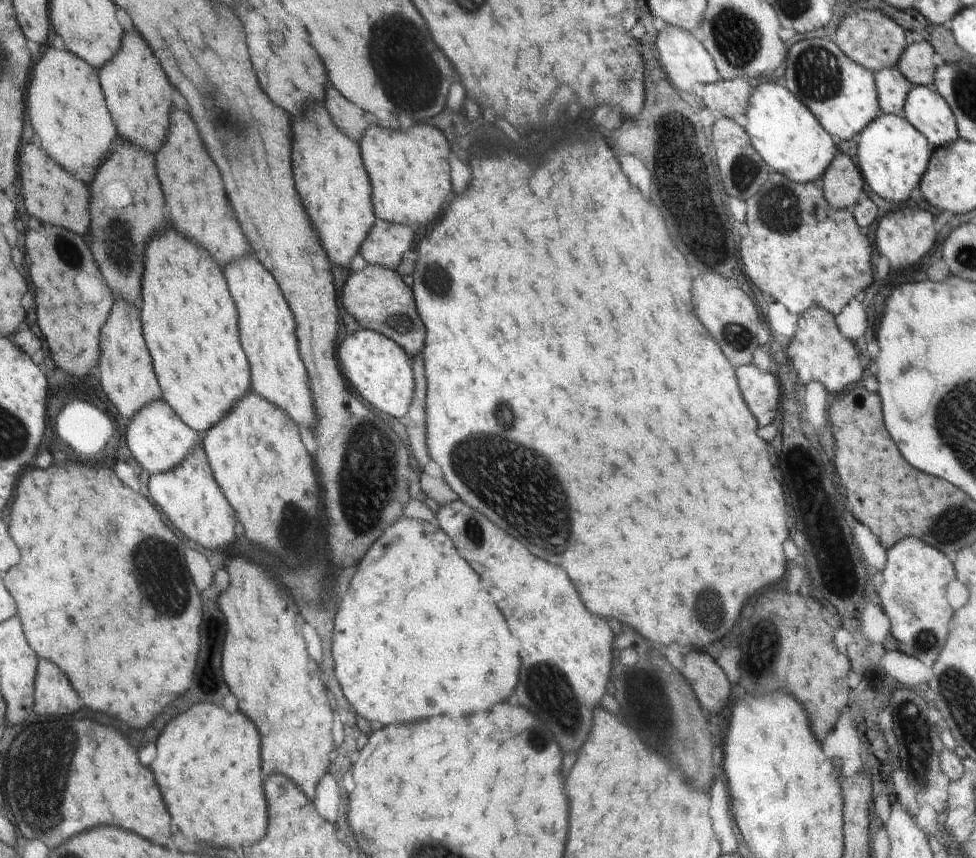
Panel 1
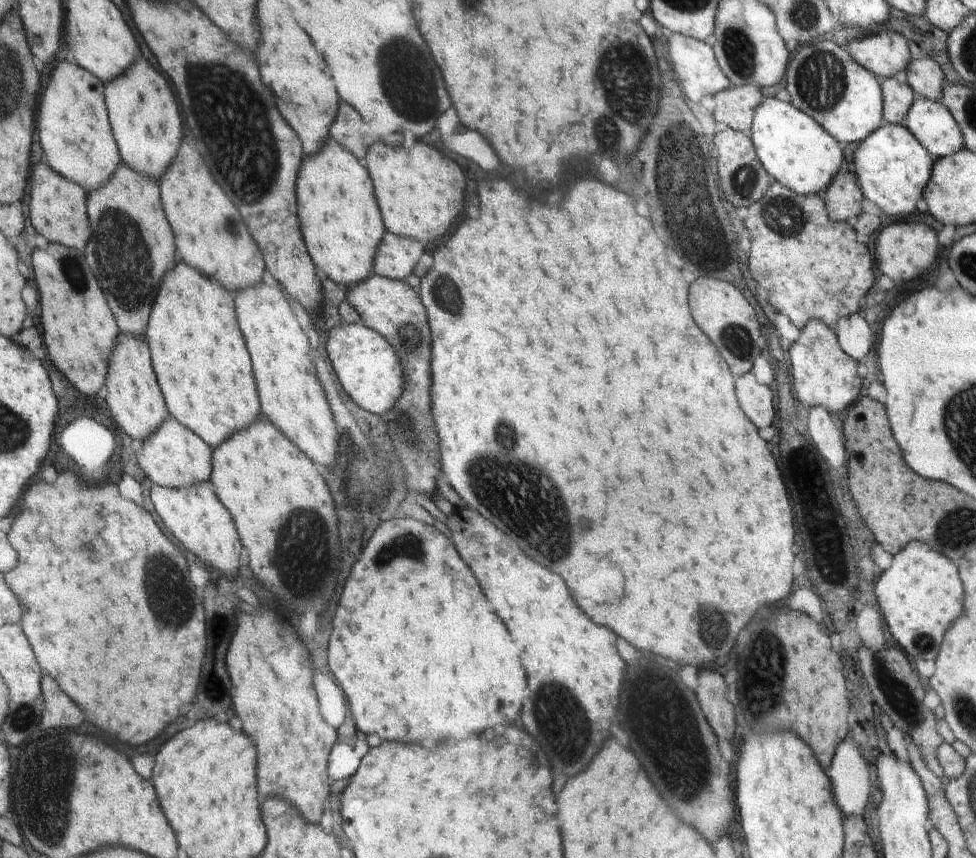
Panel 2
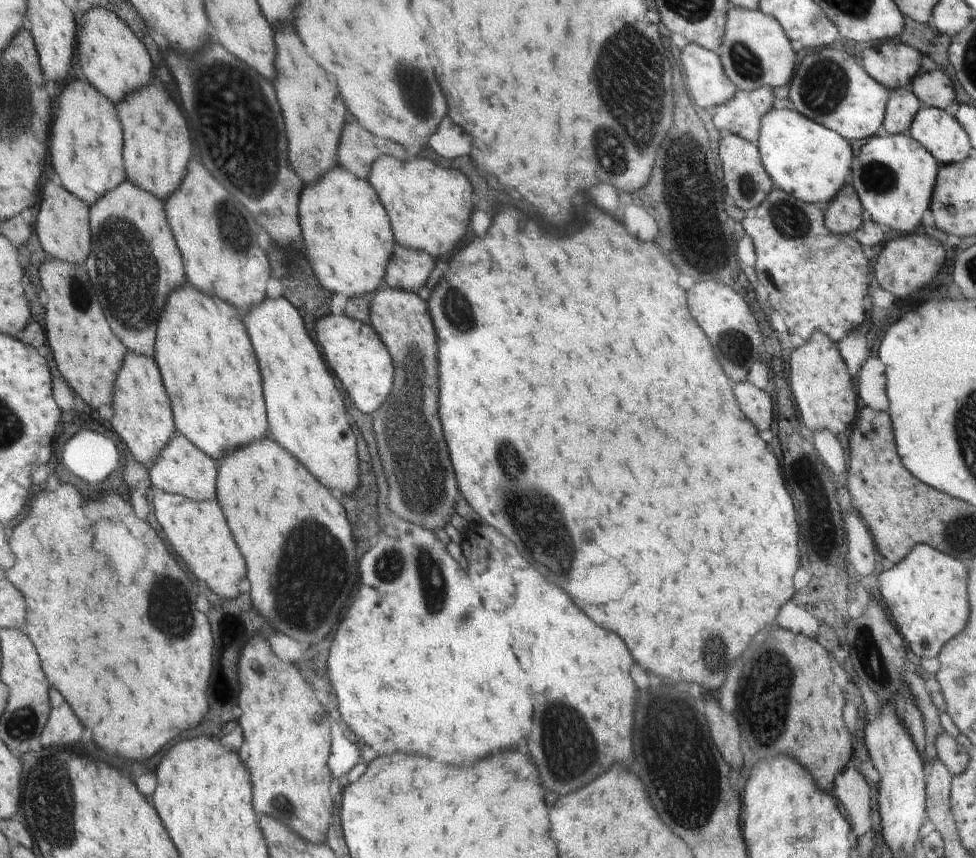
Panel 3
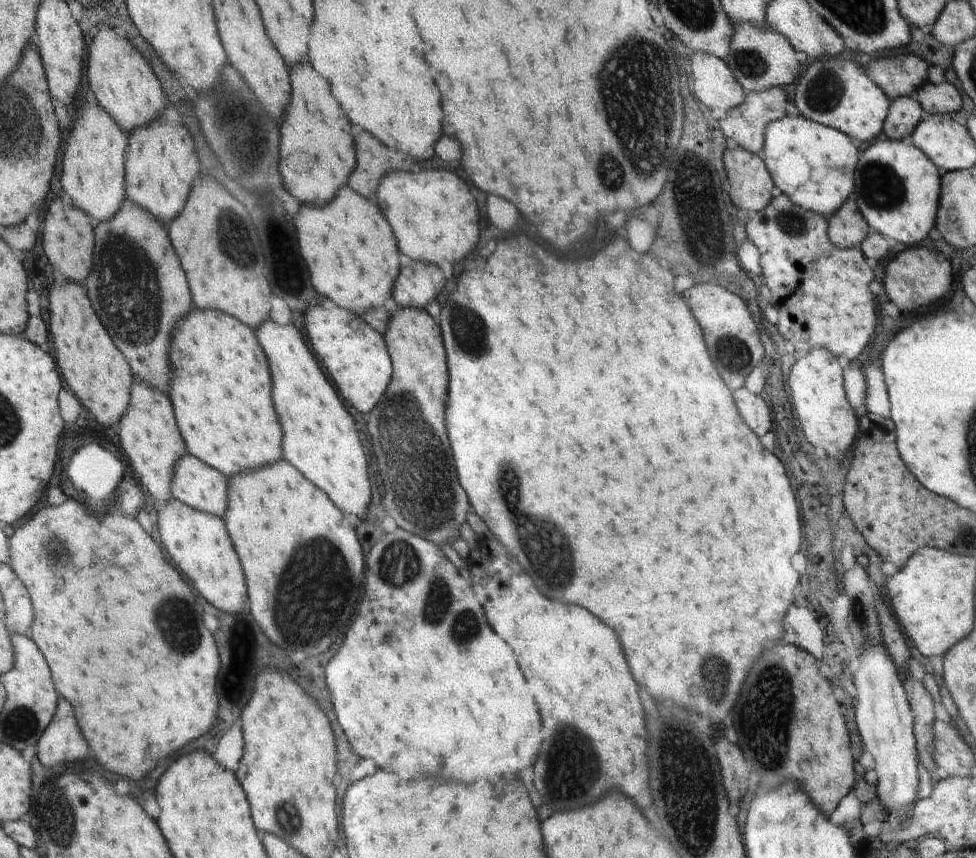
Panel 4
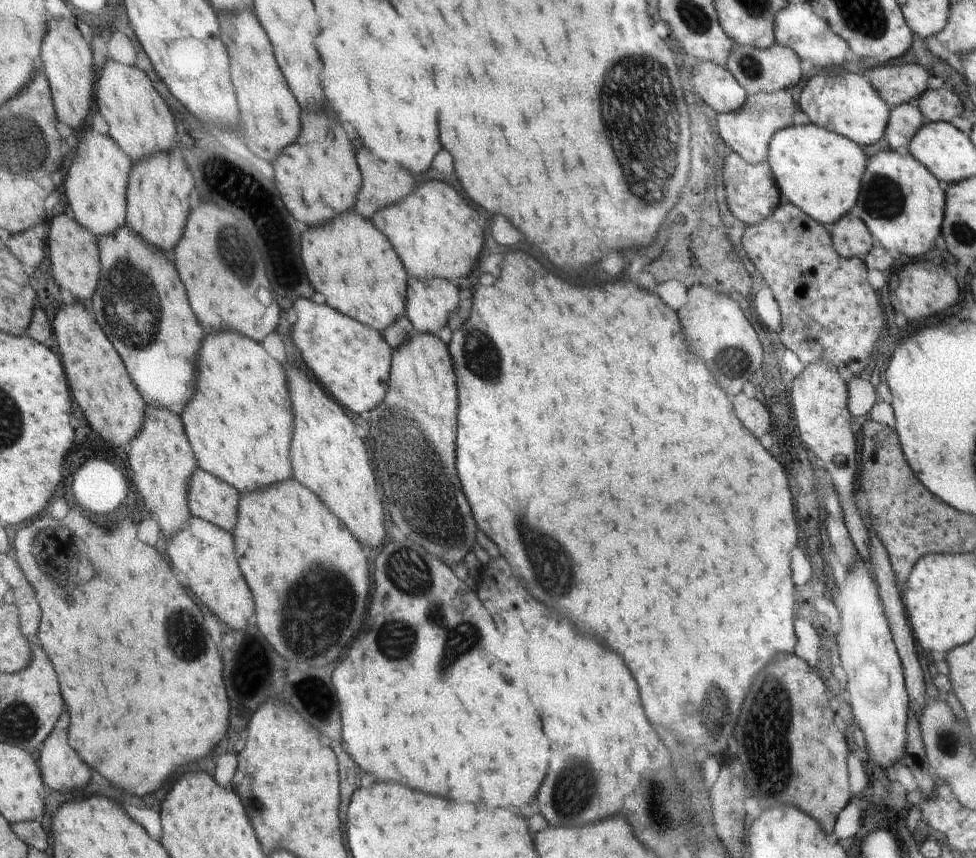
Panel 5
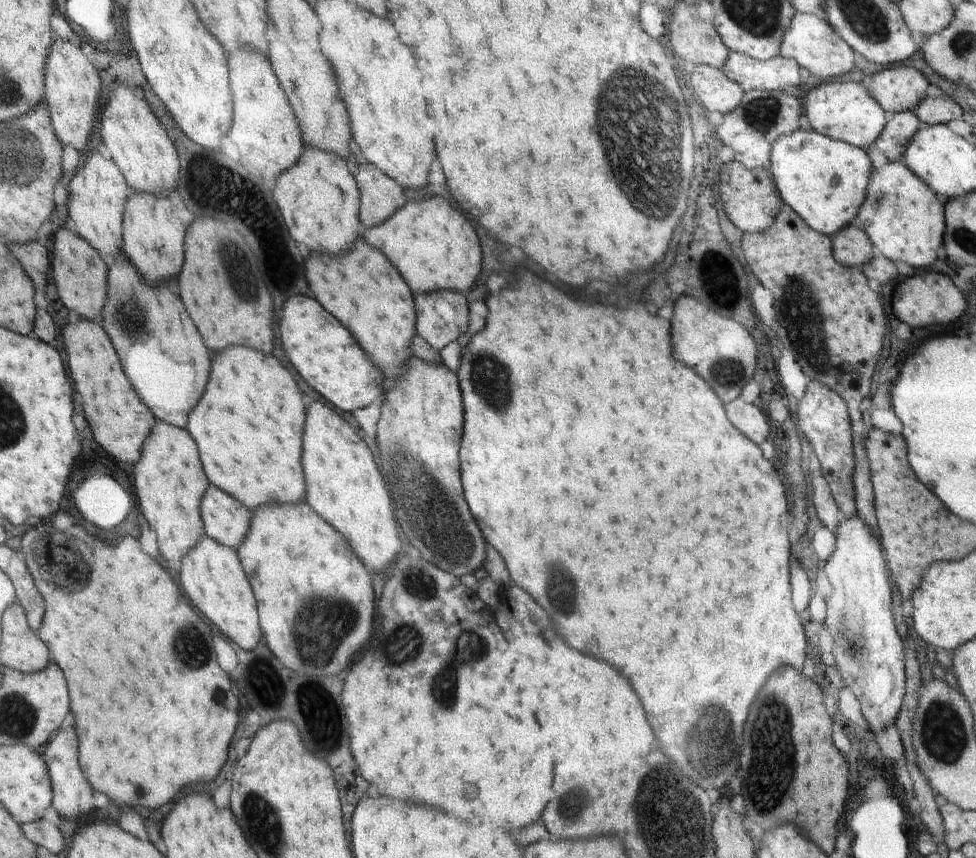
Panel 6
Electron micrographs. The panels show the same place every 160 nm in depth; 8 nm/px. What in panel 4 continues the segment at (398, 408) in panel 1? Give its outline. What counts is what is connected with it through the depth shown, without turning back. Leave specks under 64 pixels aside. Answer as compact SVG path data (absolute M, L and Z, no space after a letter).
M308 306L306 330L318 360L326 367L330 378L342 388L342 396L356 410L368 414L388 388L393 366L385 343L385 337L358 313L345 308L320 308Z

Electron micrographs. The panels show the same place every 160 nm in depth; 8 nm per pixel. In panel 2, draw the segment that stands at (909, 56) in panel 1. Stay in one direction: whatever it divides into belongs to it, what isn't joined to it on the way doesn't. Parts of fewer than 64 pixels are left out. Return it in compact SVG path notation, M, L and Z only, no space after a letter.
M932 57L912 59L904 70L902 79L913 88L916 98L938 101L944 91L944 76L940 67Z

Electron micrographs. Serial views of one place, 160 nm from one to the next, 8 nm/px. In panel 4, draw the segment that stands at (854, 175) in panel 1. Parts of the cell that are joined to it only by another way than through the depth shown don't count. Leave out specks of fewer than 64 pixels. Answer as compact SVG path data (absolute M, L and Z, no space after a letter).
M850 197L844 206L830 217L829 235L838 248L858 247L868 236L868 224L857 207L857 201Z

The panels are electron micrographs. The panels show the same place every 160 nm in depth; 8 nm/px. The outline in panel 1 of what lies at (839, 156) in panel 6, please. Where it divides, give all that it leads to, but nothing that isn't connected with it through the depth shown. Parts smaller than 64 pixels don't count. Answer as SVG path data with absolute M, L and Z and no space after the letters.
M777 81L758 83L751 92L748 108L744 113L746 126L753 147L762 158L779 173L798 183L818 182L834 156L834 140L816 117L790 92L789 88Z

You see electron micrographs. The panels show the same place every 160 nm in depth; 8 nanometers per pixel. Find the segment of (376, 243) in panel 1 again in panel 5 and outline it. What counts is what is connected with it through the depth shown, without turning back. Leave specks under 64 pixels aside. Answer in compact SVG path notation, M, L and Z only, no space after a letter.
M410 278L405 314L418 332L435 333L447 324L449 312L458 304L458 288L442 278Z

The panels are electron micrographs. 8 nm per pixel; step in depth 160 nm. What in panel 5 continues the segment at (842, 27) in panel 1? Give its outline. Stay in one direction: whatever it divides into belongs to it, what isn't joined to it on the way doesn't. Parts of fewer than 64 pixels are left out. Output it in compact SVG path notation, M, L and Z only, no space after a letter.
M906 63L877 66L867 72L870 84L891 107L915 103L928 88L928 72L922 65Z

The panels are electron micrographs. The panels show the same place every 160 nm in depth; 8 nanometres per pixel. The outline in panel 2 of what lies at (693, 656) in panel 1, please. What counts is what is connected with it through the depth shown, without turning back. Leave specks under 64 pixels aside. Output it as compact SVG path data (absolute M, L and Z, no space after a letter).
M700 672L698 688L695 690L698 693L698 700L701 701L706 720L713 727L713 731L718 732L718 736L722 738L730 738L736 728L734 710L726 696L727 690L724 678L718 672Z

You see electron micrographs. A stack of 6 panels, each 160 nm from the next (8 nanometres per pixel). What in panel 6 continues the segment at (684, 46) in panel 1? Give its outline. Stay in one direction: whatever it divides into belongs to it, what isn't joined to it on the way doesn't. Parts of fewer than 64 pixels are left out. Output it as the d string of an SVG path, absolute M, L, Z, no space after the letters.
M696 65L688 82L692 84L692 90L700 102L710 112L726 114L736 110L745 93L741 85L731 81L722 69L710 65Z

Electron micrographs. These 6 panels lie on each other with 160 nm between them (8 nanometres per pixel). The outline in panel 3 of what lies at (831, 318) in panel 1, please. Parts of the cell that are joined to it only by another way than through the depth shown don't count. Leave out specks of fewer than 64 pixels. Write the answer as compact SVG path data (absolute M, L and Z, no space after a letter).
M814 331L804 345L791 352L788 384L797 415L812 432L826 429L837 435L848 429L856 418L856 412L859 412L861 404L856 404L846 363L838 352L836 342L826 333Z

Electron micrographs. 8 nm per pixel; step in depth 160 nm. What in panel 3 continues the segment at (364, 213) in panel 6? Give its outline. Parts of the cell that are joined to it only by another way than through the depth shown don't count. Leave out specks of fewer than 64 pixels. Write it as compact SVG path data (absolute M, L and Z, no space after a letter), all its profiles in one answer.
M350 120L350 124L346 124L346 132L342 132L342 148L338 150L338 162L344 168L358 172L358 176L368 176L370 164L382 154L398 156L398 160L406 158L406 150L400 144L386 138L376 138L374 134L366 132L356 120Z

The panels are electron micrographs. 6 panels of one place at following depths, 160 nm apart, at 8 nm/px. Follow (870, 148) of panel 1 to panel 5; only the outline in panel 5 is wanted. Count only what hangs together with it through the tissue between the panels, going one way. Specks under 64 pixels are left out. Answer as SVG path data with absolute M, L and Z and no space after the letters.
M894 149L870 157L857 201L858 208L851 213L865 221L878 244L910 258L920 258L934 246L940 226L944 226L944 202L948 202L940 182L926 165L910 153L902 156Z

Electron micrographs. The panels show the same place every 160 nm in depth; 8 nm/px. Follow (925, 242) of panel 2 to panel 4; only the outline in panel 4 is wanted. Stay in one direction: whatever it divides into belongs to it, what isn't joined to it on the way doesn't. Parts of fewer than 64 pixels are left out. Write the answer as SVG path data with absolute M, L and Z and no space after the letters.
M916 246L902 250L900 254L896 254L896 258L888 262L886 276L884 276L884 288L890 300L902 310L914 310L914 308L930 304L932 300L942 298L950 286L950 280L952 280L950 262L936 250Z

